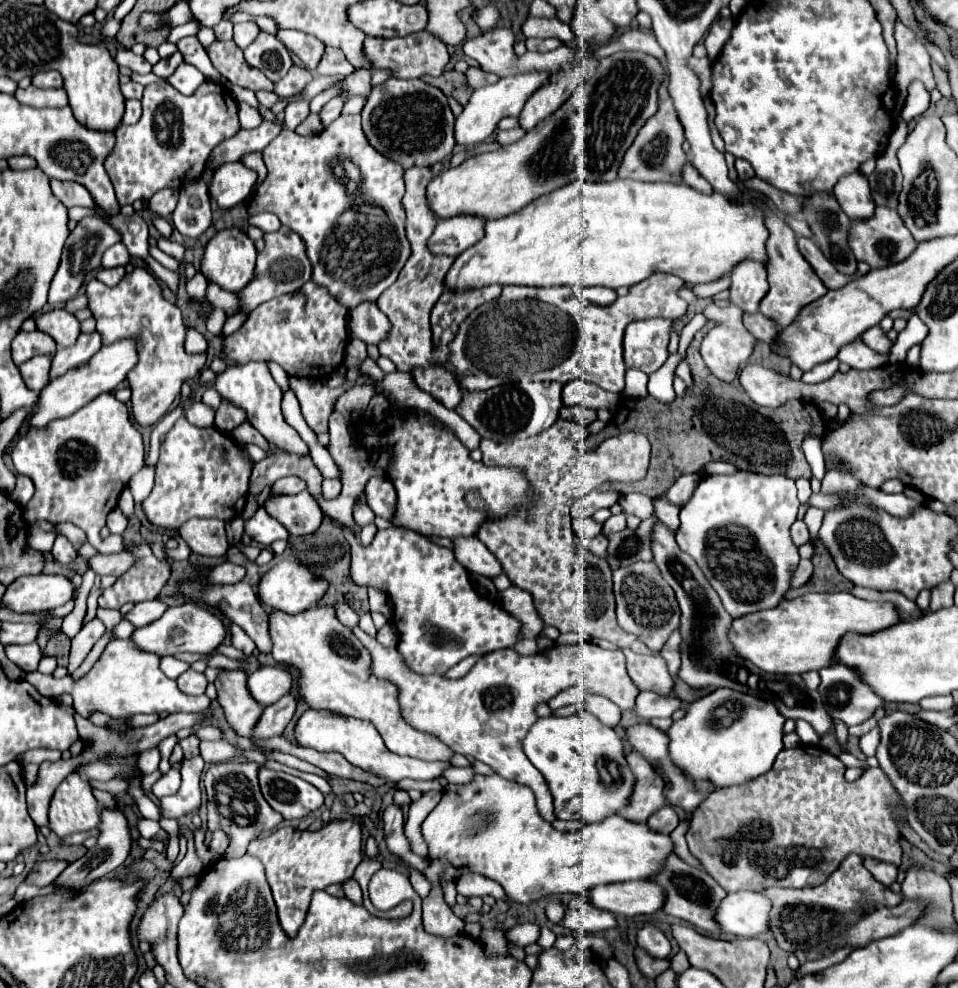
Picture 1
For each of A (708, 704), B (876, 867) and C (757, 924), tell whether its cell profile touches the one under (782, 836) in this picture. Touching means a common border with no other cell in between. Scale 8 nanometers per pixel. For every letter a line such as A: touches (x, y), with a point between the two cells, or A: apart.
A: touches (754, 779)
B: touches (881, 860)
C: touches (744, 889)

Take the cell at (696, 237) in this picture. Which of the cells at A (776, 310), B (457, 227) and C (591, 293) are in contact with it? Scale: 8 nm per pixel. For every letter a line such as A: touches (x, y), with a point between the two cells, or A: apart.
A: touches (764, 224)
B: touches (475, 242)
C: touches (600, 285)

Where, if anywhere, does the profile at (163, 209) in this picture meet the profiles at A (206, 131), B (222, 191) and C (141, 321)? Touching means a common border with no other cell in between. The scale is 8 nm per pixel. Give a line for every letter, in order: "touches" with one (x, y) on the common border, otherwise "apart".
A: touches (160, 189)
B: apart
C: apart

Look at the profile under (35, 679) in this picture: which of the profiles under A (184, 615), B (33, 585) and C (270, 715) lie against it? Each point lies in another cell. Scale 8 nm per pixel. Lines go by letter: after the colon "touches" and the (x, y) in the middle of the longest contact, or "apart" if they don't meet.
A: touches (143, 650)
B: apart
C: apart

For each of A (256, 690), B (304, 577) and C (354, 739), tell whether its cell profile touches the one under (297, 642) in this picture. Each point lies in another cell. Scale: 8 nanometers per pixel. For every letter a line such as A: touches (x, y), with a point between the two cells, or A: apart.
A: touches (288, 668)
B: touches (293, 613)
C: touches (380, 735)

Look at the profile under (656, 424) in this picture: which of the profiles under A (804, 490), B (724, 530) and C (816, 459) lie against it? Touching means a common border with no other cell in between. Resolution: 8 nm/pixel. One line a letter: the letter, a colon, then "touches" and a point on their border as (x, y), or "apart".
A: touches (803, 477)
B: touches (767, 474)
C: touches (804, 453)

